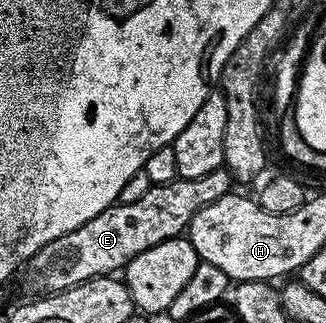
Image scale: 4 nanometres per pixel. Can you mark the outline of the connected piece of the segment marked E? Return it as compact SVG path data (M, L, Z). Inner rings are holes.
M226 168L209 170L202 178L192 180L173 179L164 184L152 184L137 202L114 203L110 208L101 210L97 218L89 218L77 230L53 238L37 254L33 254L25 265L27 280L36 288L36 293L50 294L63 292L74 284L84 284L95 276L109 276L126 269L127 263L145 250L161 242L171 240L174 236L183 236L191 224L193 214L209 202L232 191L231 173Z

